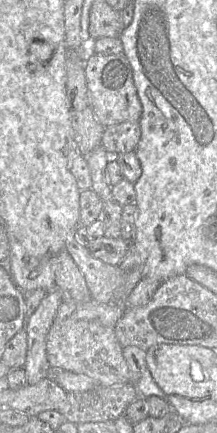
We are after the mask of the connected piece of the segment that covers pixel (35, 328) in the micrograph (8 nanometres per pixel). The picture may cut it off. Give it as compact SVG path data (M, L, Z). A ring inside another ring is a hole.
M60 291L47 292L36 311L26 323L26 360L23 366L28 385L34 385L51 374L46 354L46 337L63 302Z

